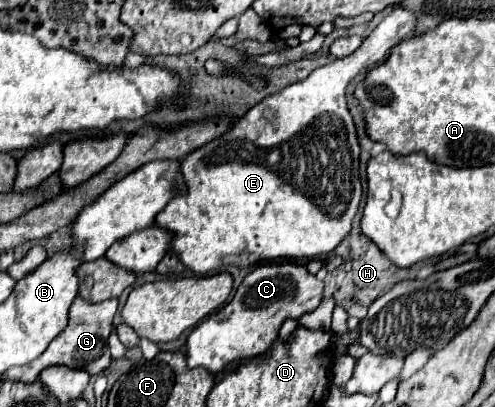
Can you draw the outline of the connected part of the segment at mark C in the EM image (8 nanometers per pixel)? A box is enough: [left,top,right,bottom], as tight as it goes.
[185,263,323,375]

